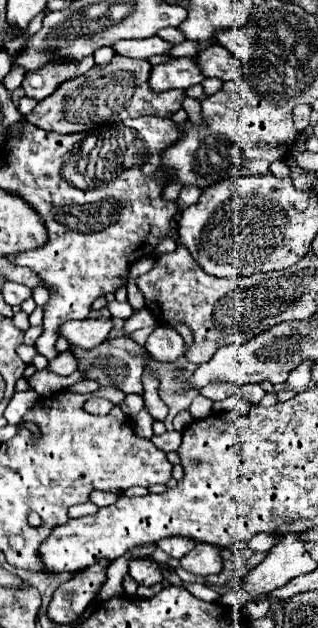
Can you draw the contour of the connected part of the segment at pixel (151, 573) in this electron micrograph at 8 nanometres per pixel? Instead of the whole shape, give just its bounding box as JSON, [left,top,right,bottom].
[128,558,162,586]

